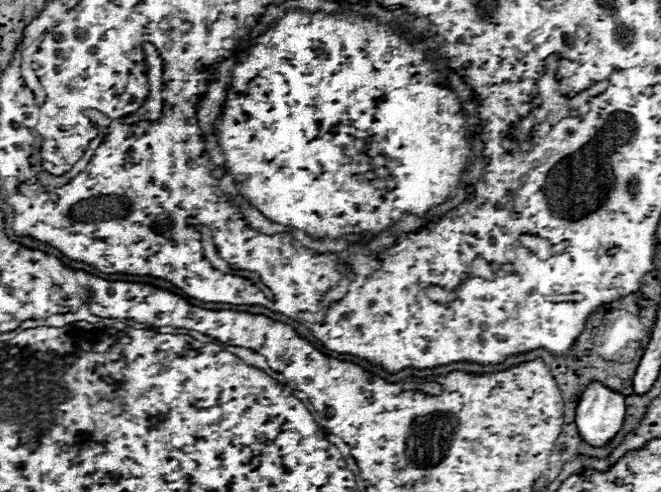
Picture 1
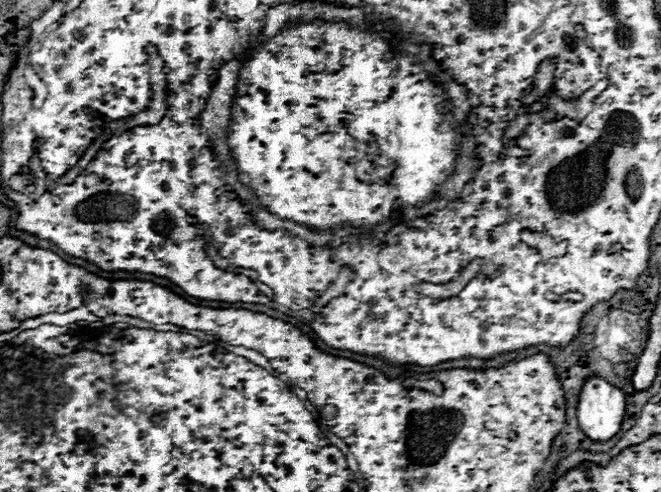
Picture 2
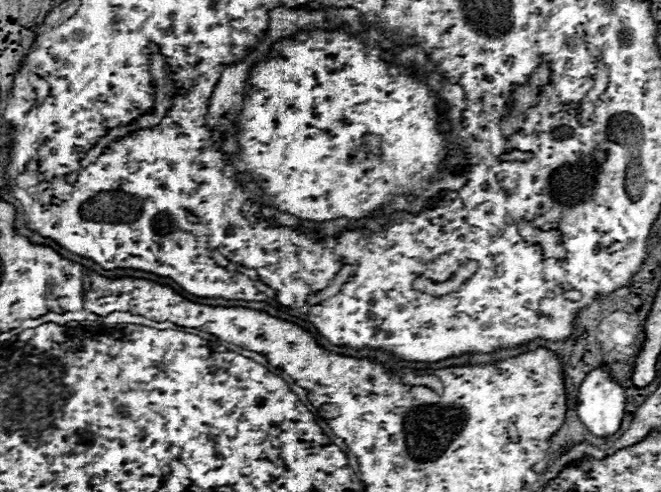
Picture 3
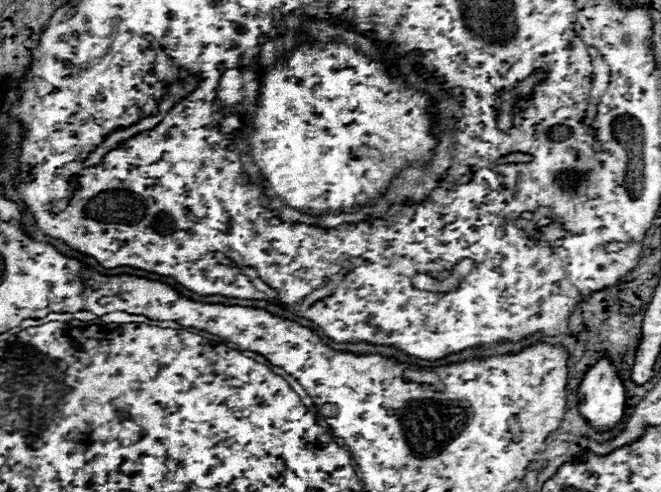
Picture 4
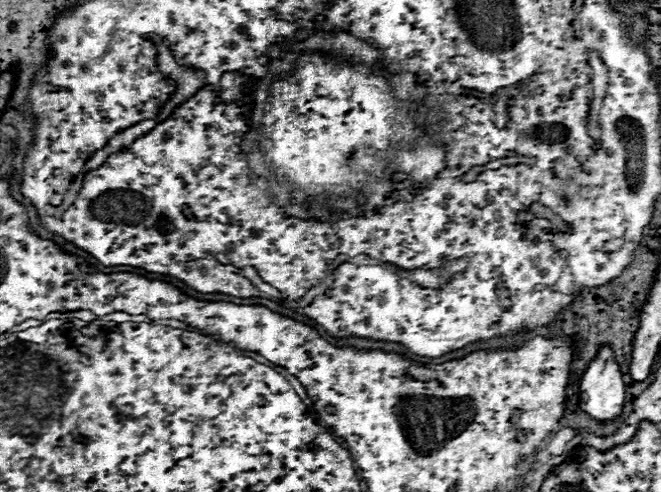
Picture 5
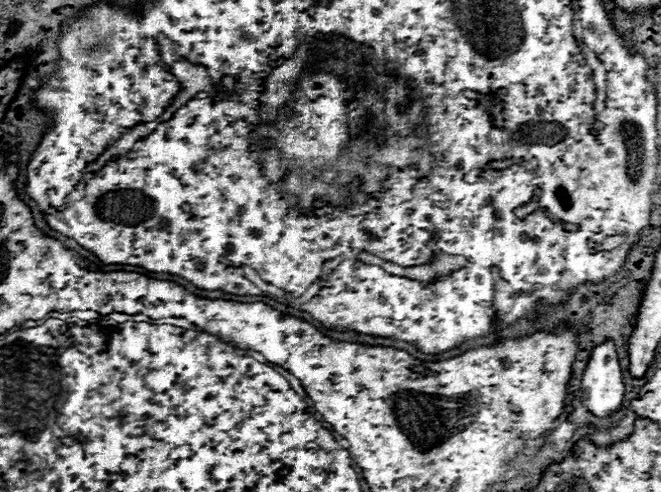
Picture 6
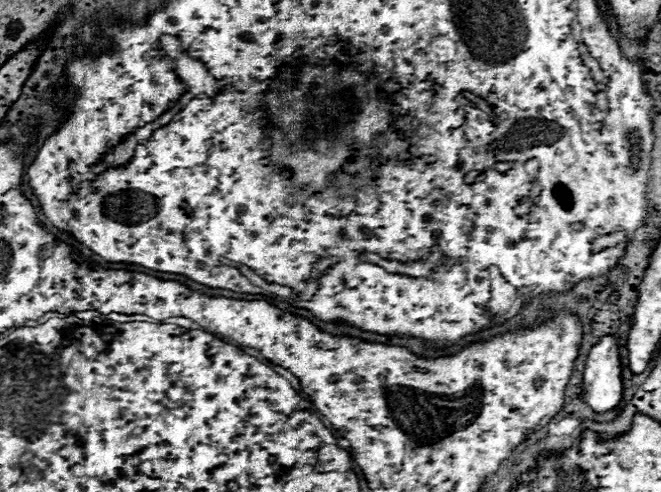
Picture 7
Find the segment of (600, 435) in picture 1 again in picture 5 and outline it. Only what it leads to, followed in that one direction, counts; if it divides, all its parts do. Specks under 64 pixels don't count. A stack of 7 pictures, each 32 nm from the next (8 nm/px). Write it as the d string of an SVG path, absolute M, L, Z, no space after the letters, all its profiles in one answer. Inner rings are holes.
M600 348L580 380L580 408L598 422L614 422L624 408L624 382L610 348Z

